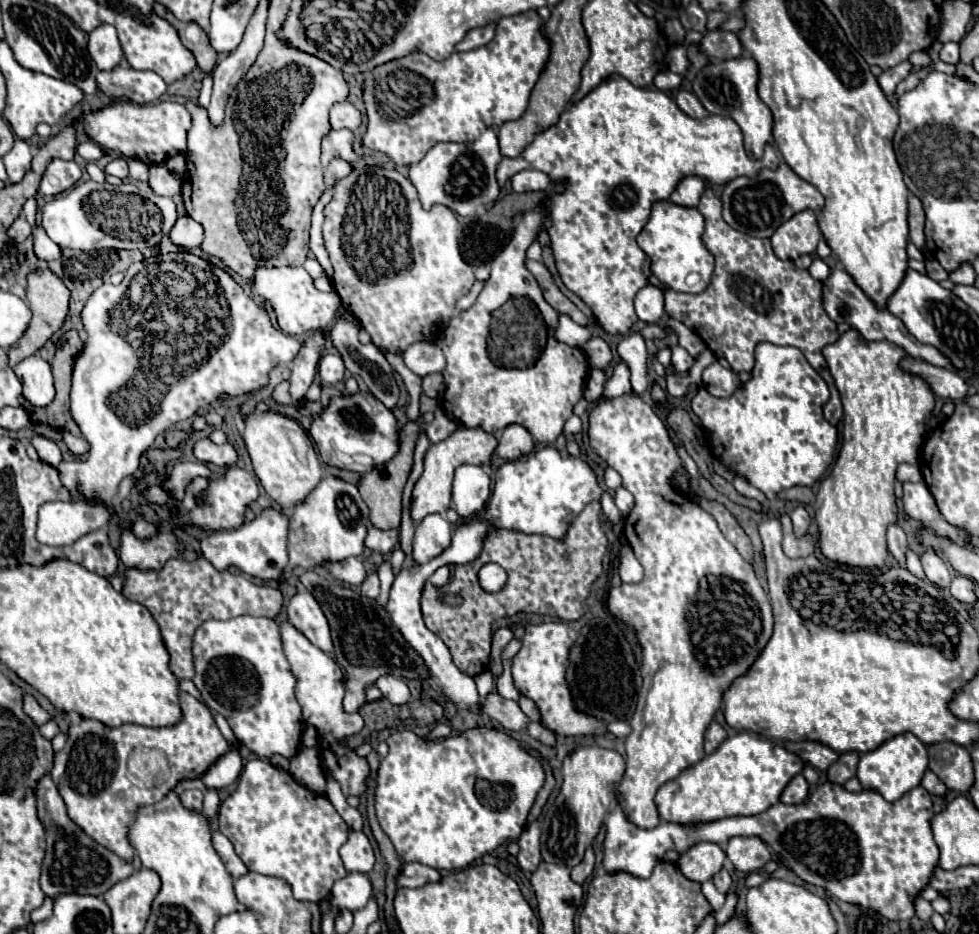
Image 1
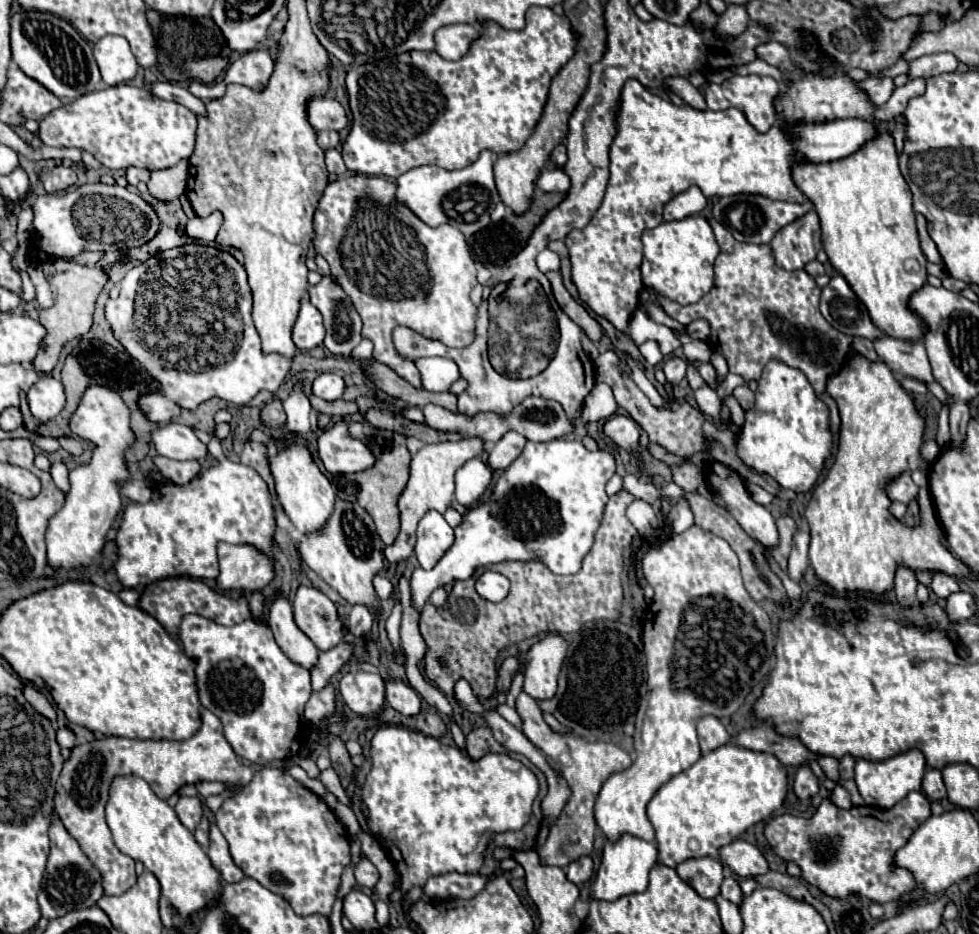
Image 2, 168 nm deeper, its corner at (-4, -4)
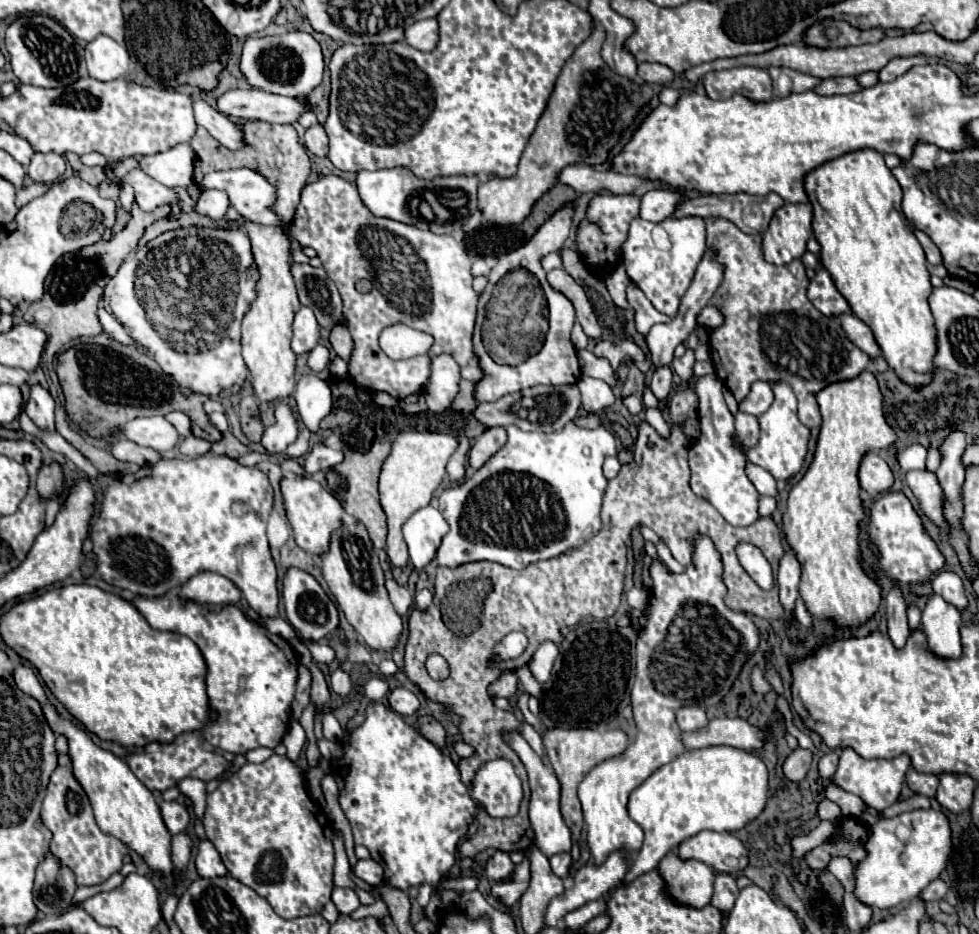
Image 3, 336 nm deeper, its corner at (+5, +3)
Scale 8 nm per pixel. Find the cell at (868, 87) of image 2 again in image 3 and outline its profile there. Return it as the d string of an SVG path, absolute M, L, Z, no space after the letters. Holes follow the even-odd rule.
M830 77L824 79L814 91L818 91L818 95L850 95L854 91L862 91L862 87L856 77Z

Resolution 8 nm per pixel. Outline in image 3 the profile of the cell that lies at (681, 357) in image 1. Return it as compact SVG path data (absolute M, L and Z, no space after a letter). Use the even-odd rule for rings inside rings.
M656 367L650 379L650 389L658 399L666 399L672 385L672 371L670 367Z

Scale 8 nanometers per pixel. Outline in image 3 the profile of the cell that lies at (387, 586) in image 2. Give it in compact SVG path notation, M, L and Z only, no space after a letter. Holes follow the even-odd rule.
M386 579L386 591L388 591L390 601L392 601L394 609L398 611L398 615L406 615L412 605L412 597L410 597L408 589L398 585L394 579Z

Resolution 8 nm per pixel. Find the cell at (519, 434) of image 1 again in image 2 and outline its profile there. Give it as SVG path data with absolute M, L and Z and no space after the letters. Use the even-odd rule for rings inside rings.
M507 432L497 444L495 448L491 450L489 458L487 458L487 464L493 468L493 470L505 470L523 450L525 446L525 438L521 434L515 434L515 432Z

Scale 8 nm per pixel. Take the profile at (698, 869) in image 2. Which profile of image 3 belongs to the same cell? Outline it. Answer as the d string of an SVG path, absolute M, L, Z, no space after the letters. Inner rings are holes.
M668 853L660 865L660 875L666 881L666 891L672 899L690 907L704 907L712 897L714 869L696 859L680 859L676 853Z

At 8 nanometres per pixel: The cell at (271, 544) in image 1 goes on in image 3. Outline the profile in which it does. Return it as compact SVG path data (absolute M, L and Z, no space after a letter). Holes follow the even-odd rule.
M202 571L180 589L180 597L202 605L228 605L238 603L242 599L242 591L238 591L238 587L234 587L234 583L224 575Z

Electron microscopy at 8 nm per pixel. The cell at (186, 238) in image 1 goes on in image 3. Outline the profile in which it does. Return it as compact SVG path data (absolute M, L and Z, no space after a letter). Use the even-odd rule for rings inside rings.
M206 189L202 191L200 199L196 201L196 211L202 215L202 217L208 217L208 219L222 219L226 209L228 209L230 201L228 201L228 195L224 191L218 191L218 189Z

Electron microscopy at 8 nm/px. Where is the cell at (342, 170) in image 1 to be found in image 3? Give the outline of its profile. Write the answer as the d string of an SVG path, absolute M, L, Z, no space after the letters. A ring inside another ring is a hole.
M318 123L310 129L306 129L306 135L304 135L304 145L306 149L316 155L316 157L326 157L326 151L328 151L328 137L324 133L324 127Z

